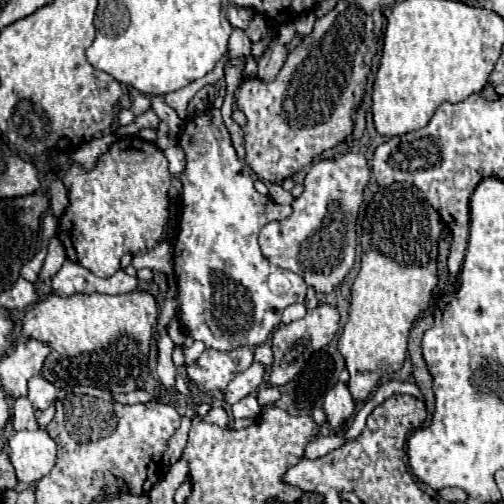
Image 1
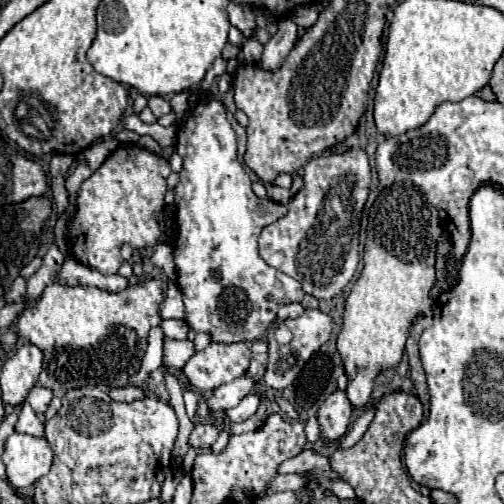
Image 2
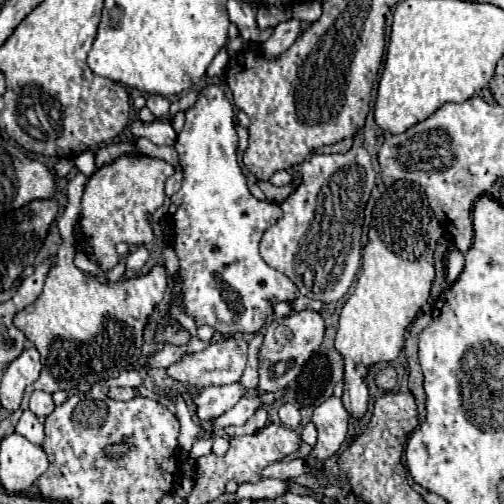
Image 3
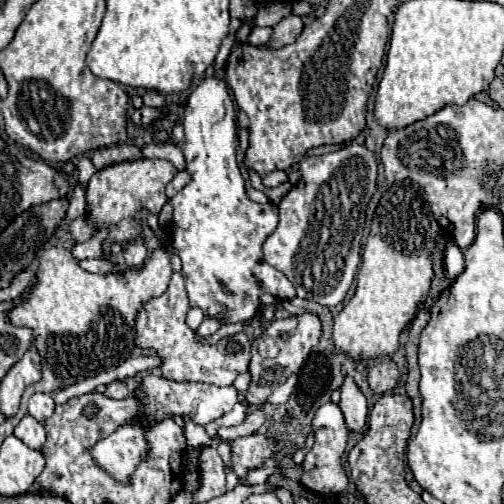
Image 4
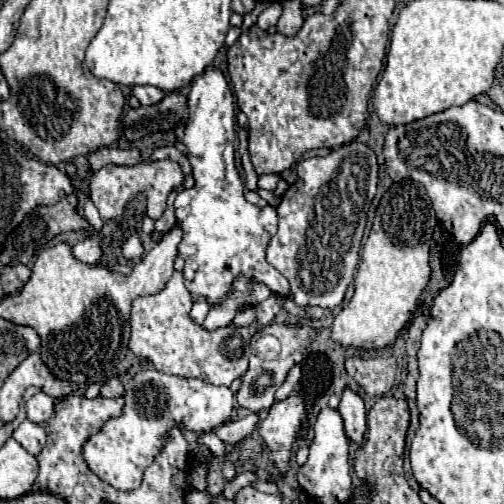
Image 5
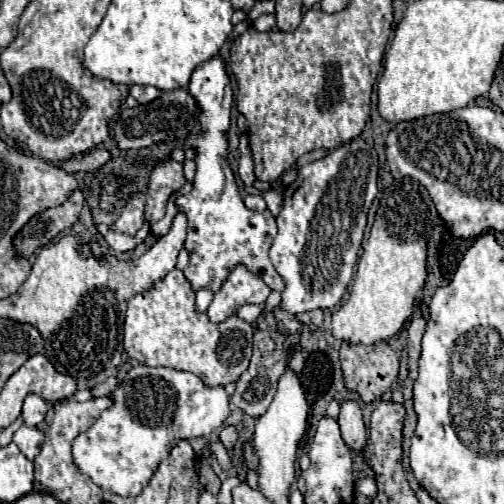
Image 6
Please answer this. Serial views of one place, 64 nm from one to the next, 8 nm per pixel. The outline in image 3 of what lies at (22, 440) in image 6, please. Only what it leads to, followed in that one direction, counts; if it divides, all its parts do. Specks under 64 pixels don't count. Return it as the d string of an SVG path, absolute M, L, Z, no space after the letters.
M28 408L24 410L22 418L16 424L16 432L28 440L32 440L34 444L42 444L44 442L44 424L42 420L38 420Z

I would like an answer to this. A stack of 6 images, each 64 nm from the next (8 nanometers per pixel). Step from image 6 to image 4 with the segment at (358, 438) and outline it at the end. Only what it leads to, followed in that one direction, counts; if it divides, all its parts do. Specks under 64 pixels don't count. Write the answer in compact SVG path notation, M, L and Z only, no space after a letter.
M348 374L344 378L342 384L342 398L340 398L340 408L344 412L346 418L346 426L354 432L360 432L366 424L366 414L368 414L368 406L366 406L366 396L364 392L358 388L358 384L354 382L354 378Z

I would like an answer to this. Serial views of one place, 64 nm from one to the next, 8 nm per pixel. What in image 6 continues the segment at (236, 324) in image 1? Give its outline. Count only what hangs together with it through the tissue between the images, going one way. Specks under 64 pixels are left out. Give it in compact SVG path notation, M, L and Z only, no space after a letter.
M216 56L204 62L200 68L196 68L188 92L200 108L200 132L188 134L186 138L186 144L192 146L196 152L194 188L190 194L182 194L176 198L176 208L184 212L188 218L188 238L184 242L184 248L190 252L190 262L184 268L184 276L192 284L194 292L198 292L200 288L218 292L220 286L226 282L228 274L238 264L242 264L252 274L262 278L272 290L282 292L284 280L274 270L268 258L268 250L276 236L276 220L270 214L270 210L256 212L244 206L234 172L228 164L228 130L234 92L224 62Z

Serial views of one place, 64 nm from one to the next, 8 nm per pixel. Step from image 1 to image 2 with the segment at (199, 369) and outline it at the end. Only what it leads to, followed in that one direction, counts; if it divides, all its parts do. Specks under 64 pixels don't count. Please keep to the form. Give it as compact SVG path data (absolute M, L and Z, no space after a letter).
M208 344L204 352L194 354L182 374L198 390L214 390L242 376L250 364L250 346L240 344Z

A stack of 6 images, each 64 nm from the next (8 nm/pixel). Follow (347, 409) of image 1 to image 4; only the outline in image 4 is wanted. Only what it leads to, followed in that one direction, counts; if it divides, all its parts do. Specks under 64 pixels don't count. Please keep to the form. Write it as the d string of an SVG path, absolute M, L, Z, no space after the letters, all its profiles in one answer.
M326 402L322 404L314 418L312 418L312 430L314 430L314 436L316 436L316 442L314 446L310 448L310 452L306 454L304 462L302 462L302 484L318 494L324 494L324 496L332 496L332 498L338 498L342 490L346 490L348 486L348 476L346 472L342 470L342 454L346 450L346 440L348 440L348 428L344 424L344 414L340 410L338 404L334 402Z

